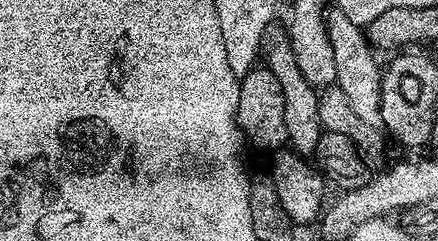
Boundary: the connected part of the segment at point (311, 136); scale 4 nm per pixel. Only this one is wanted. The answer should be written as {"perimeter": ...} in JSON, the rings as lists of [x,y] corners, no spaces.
{"perimeter":[[[274,21],[262,35],[262,52],[265,67],[272,71],[283,92],[283,123],[285,140],[288,148],[306,159],[312,158],[317,151],[318,141],[322,134],[322,123],[319,119],[318,99],[316,88],[306,81],[297,67],[292,43],[289,39],[288,28],[280,22]]]}

